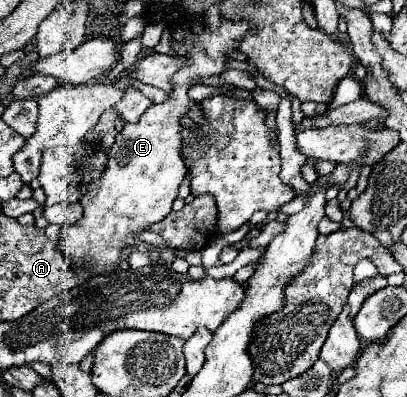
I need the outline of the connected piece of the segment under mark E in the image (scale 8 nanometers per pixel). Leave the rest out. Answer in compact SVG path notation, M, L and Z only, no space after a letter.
M222 21L218 31L204 27L198 33L192 33L190 41L194 49L188 53L192 65L180 69L172 77L174 91L170 93L168 101L148 107L138 123L126 123L122 133L116 135L116 143L108 153L108 163L102 177L92 181L80 199L84 209L82 219L70 227L61 227L62 239L58 242L58 249L69 261L94 275L110 275L118 271L122 261L120 257L126 247L132 247L134 251L144 247L136 235L146 231L148 225L162 221L172 211L172 201L178 195L178 185L186 175L186 167L180 155L182 125L178 123L180 117L188 113L188 105L192 103L186 91L190 85L194 85L196 77L220 75L226 69L226 53L238 49L240 37L246 33L248 23L244 21Z

